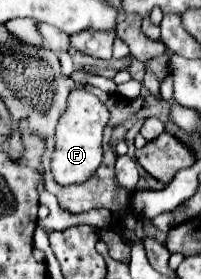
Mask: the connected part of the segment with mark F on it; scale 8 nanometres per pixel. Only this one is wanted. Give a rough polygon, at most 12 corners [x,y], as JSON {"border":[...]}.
{"border":[[74,70],[56,126],[52,176],[86,182],[102,162],[108,108],[86,86],[114,82]]}

